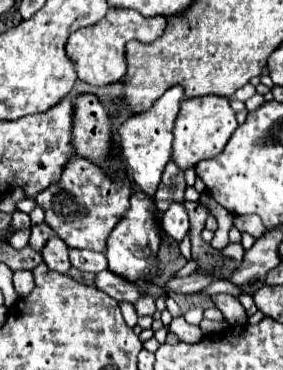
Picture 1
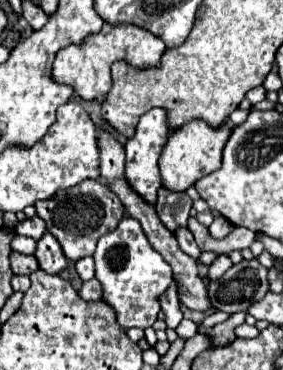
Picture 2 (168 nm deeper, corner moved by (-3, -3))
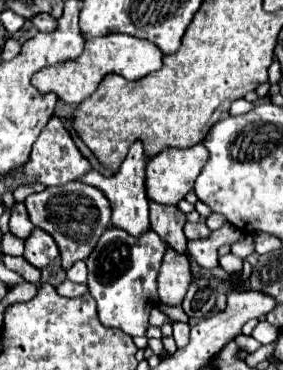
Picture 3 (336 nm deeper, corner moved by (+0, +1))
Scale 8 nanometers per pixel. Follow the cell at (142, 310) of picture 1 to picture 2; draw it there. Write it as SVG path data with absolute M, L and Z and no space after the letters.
M124 216L114 232L104 234L98 240L94 262L96 278L104 288L104 302L108 302L116 310L118 324L122 328L136 326L142 330L152 326L160 312L158 296L170 286L172 270L162 254L150 246L140 222L132 216Z

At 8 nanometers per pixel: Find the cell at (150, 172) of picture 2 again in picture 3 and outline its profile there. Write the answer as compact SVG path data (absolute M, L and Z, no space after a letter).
M135 142L131 146L127 158L123 160L123 164L121 164L121 168L119 168L117 174L105 178L99 172L89 170L87 174L81 176L81 182L87 182L87 184L103 190L103 194L111 202L111 210L113 210L111 224L115 228L125 230L127 234L131 234L135 238L141 236L143 232L149 232L151 230L151 222L149 222L149 200L147 200L147 192L145 192L145 164L147 164L147 158L145 158L145 152L143 152L143 144L141 142Z

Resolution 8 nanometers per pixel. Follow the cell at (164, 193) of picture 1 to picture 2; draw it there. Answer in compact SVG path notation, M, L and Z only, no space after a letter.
M168 188L158 190L158 202L156 202L156 214L166 224L168 230L176 230L178 226L186 226L186 220L192 210L192 200L184 192L174 192Z

